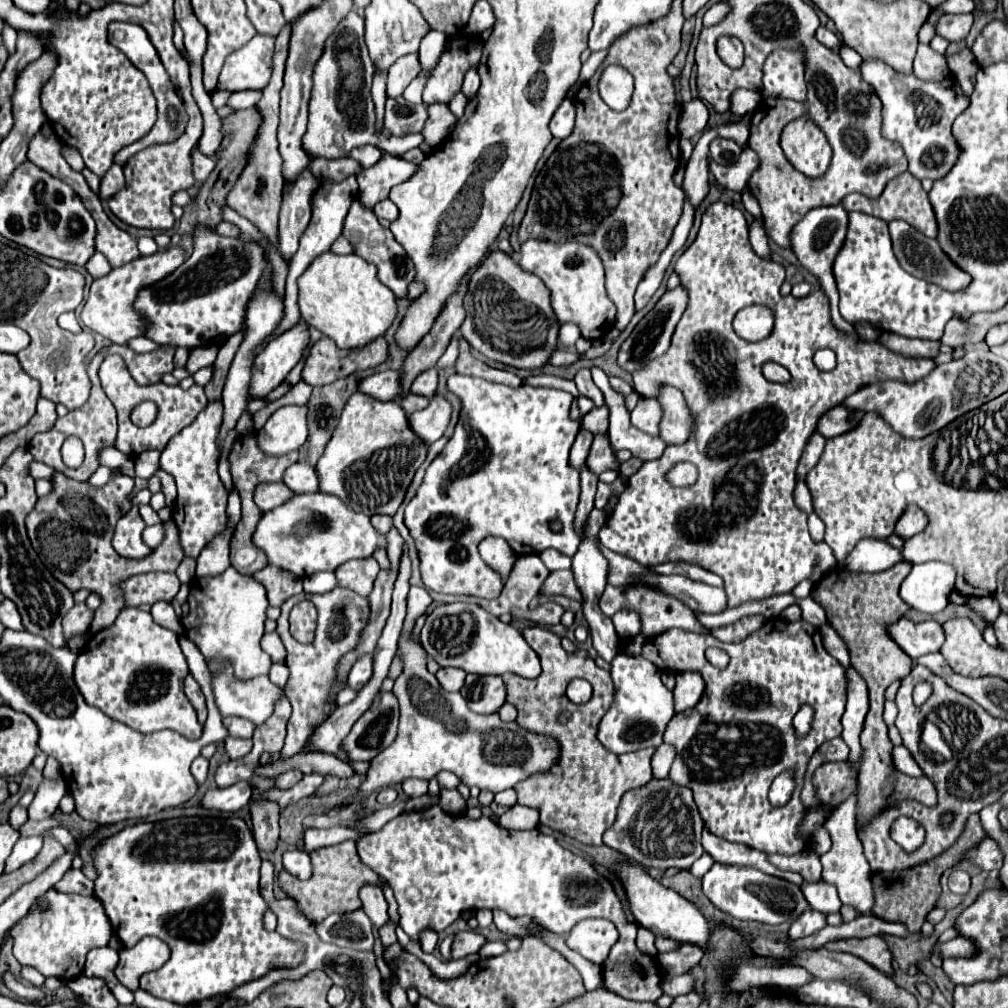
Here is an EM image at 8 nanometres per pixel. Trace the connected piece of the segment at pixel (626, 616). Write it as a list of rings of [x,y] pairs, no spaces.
[[[619,611],[611,619],[619,637],[625,639],[639,634],[641,629],[640,617],[634,611]]]

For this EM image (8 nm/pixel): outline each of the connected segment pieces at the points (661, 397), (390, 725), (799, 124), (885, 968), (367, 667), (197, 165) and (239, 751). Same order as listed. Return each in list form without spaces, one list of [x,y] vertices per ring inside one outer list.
[[[663,385],[659,387],[657,403],[663,411],[663,417],[659,421],[659,439],[663,439],[667,445],[683,443],[683,439],[687,439],[687,435],[691,433],[693,419],[683,395],[673,387]]]
[[[379,693],[371,711],[355,721],[351,733],[343,739],[341,749],[349,761],[371,761],[379,751],[389,747],[397,735],[399,705],[393,693]]]
[[[807,115],[783,129],[781,147],[793,167],[809,177],[823,175],[831,159],[831,147],[825,135]]]
[[[867,937],[867,939],[839,939],[839,941],[829,941],[825,945],[829,951],[847,951],[853,953],[855,957],[861,957],[875,969],[883,971],[885,975],[893,977],[895,969],[891,965],[891,953],[887,949],[887,943],[881,937]]]
[[[363,655],[363,659],[359,659],[359,663],[355,663],[355,667],[351,669],[349,673],[349,679],[347,679],[347,687],[353,689],[353,691],[359,691],[367,679],[371,677],[371,655]]]
[[[195,147],[191,151],[191,167],[193,167],[193,177],[197,183],[201,183],[203,179],[207,179],[207,175],[211,173],[211,169],[215,167],[215,161],[207,155],[203,155],[199,151],[199,147]]]
[[[225,739],[225,751],[229,755],[229,759],[241,759],[243,755],[247,755],[251,751],[251,739]]]

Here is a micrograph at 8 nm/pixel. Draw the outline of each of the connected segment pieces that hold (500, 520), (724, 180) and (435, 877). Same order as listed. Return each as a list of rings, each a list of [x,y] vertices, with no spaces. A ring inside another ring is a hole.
[[[451,375],[447,379],[447,389],[461,401],[459,421],[453,437],[427,467],[421,487],[405,507],[405,525],[415,539],[415,549],[421,561],[419,569],[427,589],[495,599],[499,597],[503,583],[477,553],[477,545],[485,537],[503,537],[517,555],[533,555],[551,547],[573,557],[581,543],[573,531],[573,517],[579,501],[579,469],[569,463],[569,451],[581,423],[569,417],[573,395],[567,391],[531,385],[513,389],[463,375]],[[553,521],[561,521],[561,531],[551,529]]]
[[[749,147],[745,148],[739,159],[731,165],[719,165],[709,159],[709,171],[715,175],[717,183],[731,191],[744,191],[747,188],[749,177],[757,167],[757,155]]]
[[[439,805],[401,813],[395,819],[391,819],[383,829],[377,833],[363,835],[357,839],[357,853],[363,865],[373,869],[377,875],[381,875],[389,887],[395,893],[395,899],[399,903],[399,925],[403,931],[413,939],[419,941],[419,935],[425,929],[433,929],[435,933],[441,933],[447,925],[451,925],[465,909],[501,909],[509,913],[511,917],[529,915],[533,917],[541,927],[549,929],[551,933],[567,933],[575,923],[587,917],[603,917],[615,923],[619,929],[619,941],[617,949],[609,953],[603,975],[607,989],[623,995],[627,999],[635,1001],[655,1001],[663,995],[659,983],[659,967],[653,957],[645,957],[635,947],[635,935],[637,927],[633,923],[627,923],[623,905],[619,897],[615,895],[611,883],[601,877],[589,861],[583,857],[573,855],[571,851],[563,849],[551,835],[545,835],[539,829],[533,831],[509,831],[499,827],[489,817],[481,817],[477,821],[465,817],[465,815],[449,815]]]

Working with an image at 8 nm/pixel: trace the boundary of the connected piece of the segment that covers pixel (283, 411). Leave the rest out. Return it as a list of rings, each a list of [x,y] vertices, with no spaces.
[[[299,405],[279,407],[257,431],[257,445],[265,455],[287,455],[307,439],[307,409]]]

